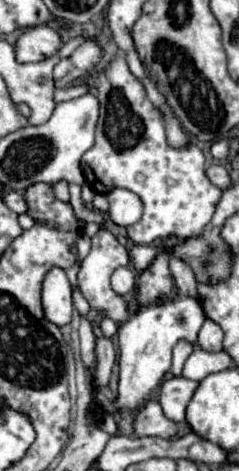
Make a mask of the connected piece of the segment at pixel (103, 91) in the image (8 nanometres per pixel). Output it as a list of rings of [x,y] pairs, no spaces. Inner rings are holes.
[[[119,55],[111,61],[111,65],[97,75],[93,81],[97,99],[99,99],[99,119],[97,119],[97,133],[95,133],[95,145],[85,151],[81,157],[81,169],[85,175],[87,185],[95,193],[107,193],[115,187],[123,187],[133,191],[141,197],[145,211],[143,217],[127,227],[127,235],[137,245],[149,245],[155,239],[165,239],[169,235],[175,237],[199,237],[203,235],[205,225],[211,221],[217,201],[221,197],[221,189],[215,187],[207,175],[205,175],[205,155],[203,151],[189,141],[185,147],[171,147],[167,143],[165,135],[165,115],[159,107],[155,107],[147,93],[143,83],[129,71],[125,55]]]

